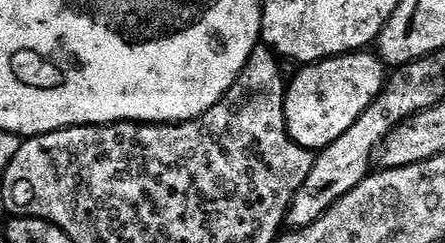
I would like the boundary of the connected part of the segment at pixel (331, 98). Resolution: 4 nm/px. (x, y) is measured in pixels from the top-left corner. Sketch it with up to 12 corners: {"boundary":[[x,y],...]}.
{"boundary":[[367,49],[300,66],[285,87],[294,143],[316,153],[385,86]]}

